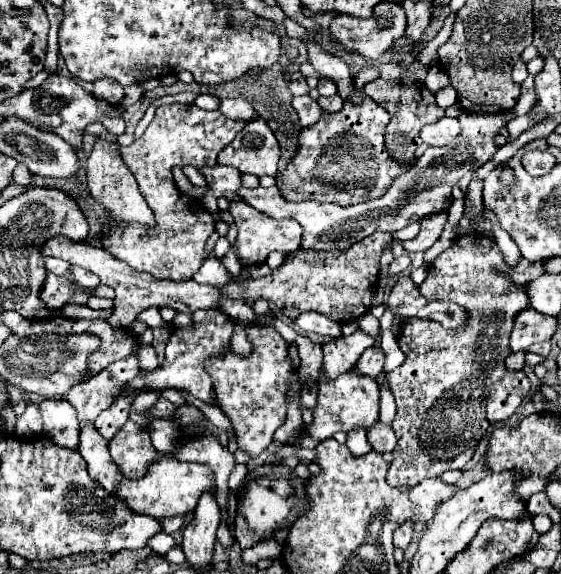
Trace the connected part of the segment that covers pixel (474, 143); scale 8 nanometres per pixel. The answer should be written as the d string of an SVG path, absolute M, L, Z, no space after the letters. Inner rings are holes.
M463 113L459 117L459 123L465 125L463 139L457 139L445 147L429 147L415 163L415 167L397 177L393 185L387 189L387 193L379 199L371 199L365 203L341 207L331 203L319 203L319 201L301 201L291 203L281 197L281 191L277 187L271 189L239 189L239 195L259 209L261 213L267 213L273 219L295 219L303 227L303 247L317 249L317 251L333 251L333 249L349 249L355 241L361 241L363 237L375 233L375 231L399 231L421 217L445 209L445 199L451 195L453 185L475 167L481 167L487 163L497 147L493 145L493 137L499 133L499 129L505 123L495 123L495 115L483 115L483 113Z

